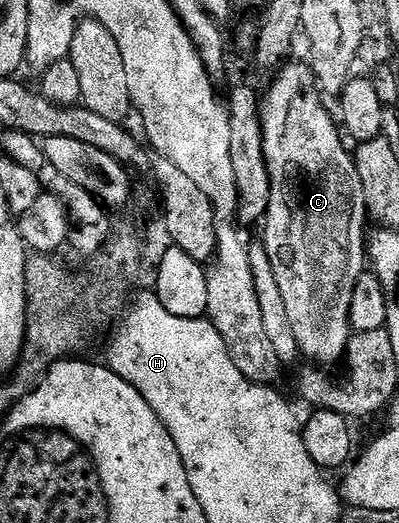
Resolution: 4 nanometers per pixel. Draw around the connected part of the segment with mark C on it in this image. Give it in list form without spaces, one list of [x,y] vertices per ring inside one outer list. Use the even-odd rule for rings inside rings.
[[[286,63],[272,77],[273,85],[261,96],[261,125],[263,126],[263,158],[267,164],[267,174],[271,184],[271,202],[269,209],[265,211],[263,227],[265,227],[265,237],[263,243],[266,248],[267,256],[271,260],[271,267],[275,272],[276,285],[279,286],[280,293],[283,294],[283,303],[287,309],[287,319],[291,322],[291,331],[295,334],[297,351],[306,361],[312,362],[317,366],[325,364],[341,364],[345,358],[345,351],[349,345],[351,329],[349,326],[349,315],[351,314],[351,298],[359,278],[367,271],[367,213],[365,210],[365,195],[363,194],[363,182],[357,173],[357,165],[354,157],[345,149],[346,141],[343,139],[343,132],[335,123],[335,116],[328,112],[321,105],[323,101],[322,93],[317,87],[317,80],[313,76],[313,69],[308,63],[301,64]]]

